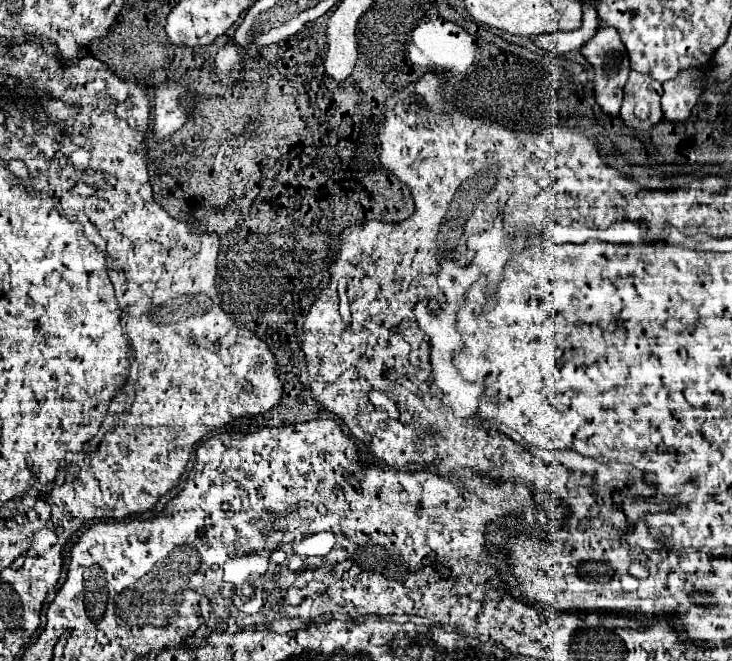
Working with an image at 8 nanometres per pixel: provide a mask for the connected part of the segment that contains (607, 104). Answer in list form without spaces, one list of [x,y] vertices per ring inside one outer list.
[[[600,26],[598,32],[594,34],[594,38],[588,40],[580,48],[580,52],[586,56],[586,60],[596,70],[594,92],[596,92],[600,108],[610,116],[618,116],[620,114],[620,104],[622,104],[622,88],[624,88],[624,84],[628,80],[628,74],[630,74],[630,64],[626,60],[626,48],[622,48],[622,40],[618,40],[618,32],[614,32],[614,28]]]

